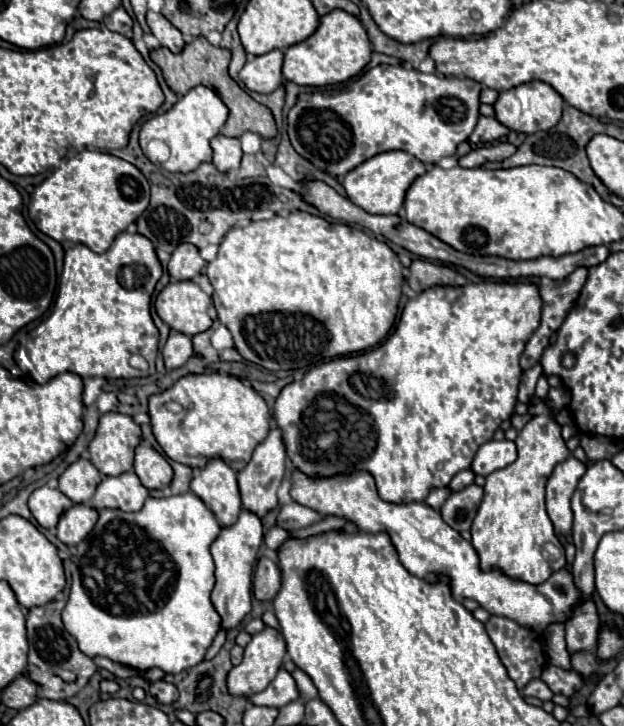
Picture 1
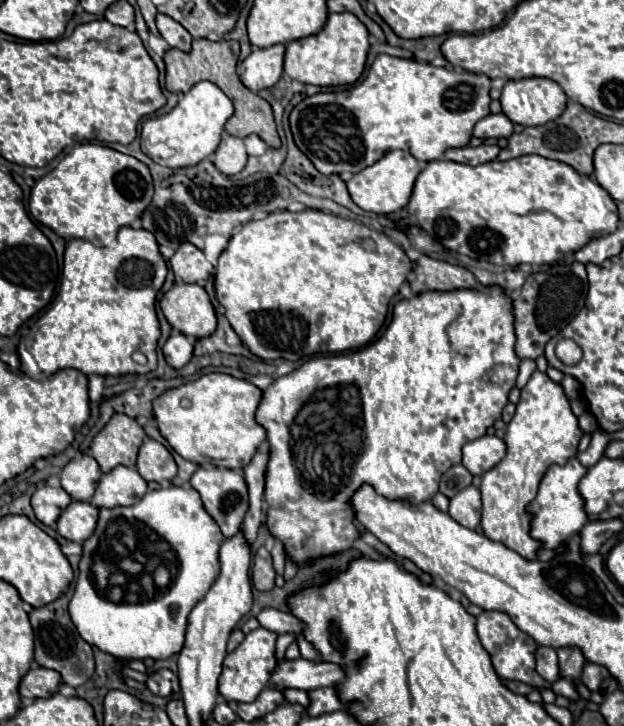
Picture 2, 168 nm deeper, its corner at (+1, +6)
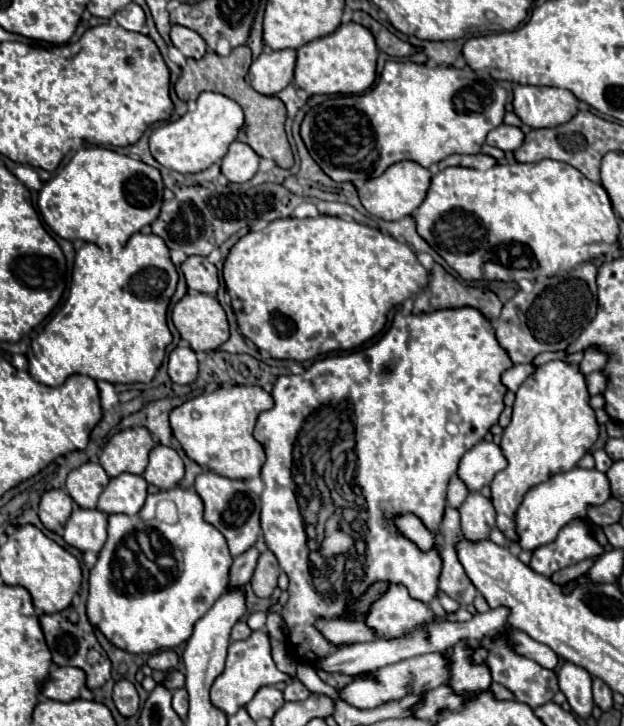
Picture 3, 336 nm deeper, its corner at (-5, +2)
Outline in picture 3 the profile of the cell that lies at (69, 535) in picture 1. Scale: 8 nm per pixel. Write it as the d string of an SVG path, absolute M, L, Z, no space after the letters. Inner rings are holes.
M74 506L74 512L64 528L64 540L80 552L90 550L98 554L106 540L106 514Z

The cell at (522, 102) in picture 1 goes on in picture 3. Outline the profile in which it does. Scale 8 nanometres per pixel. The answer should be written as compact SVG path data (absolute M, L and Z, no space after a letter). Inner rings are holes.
M518 84L512 106L522 124L530 128L554 128L578 112L578 98L564 88Z

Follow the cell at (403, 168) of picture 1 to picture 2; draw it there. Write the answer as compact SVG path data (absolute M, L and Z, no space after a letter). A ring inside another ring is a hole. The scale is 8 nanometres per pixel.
M392 150L384 158L380 158L376 164L354 174L352 180L348 180L348 192L362 210L368 210L374 214L398 212L408 204L412 188L414 188L414 180L420 174L420 170L422 170L420 162L410 152Z

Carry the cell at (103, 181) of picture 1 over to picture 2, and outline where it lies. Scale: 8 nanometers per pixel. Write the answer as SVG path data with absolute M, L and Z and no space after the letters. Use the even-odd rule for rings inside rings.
M80 144L72 148L52 172L48 172L36 182L30 194L28 208L34 220L52 228L62 238L82 238L98 246L108 246L116 240L116 234L122 226L130 226L146 210L152 200L152 194L154 182L146 164L142 164L134 156L116 152L102 144Z

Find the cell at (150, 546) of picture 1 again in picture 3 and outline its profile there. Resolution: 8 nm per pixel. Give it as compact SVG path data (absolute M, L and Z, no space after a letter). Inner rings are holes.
M172 488L150 494L146 504L136 516L110 514L108 516L108 540L98 552L98 562L90 570L90 594L86 602L86 614L94 628L98 628L108 642L130 654L154 654L162 648L176 648L192 634L194 622L202 618L208 608L228 590L232 556L226 540L218 528L204 520L204 502L194 490ZM160 500L172 500L178 506L180 520L166 524L156 518L156 504Z

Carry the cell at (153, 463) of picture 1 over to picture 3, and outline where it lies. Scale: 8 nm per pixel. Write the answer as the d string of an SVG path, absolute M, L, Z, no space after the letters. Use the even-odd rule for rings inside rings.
M156 444L150 452L150 462L144 470L144 478L148 484L158 486L160 490L168 490L180 484L184 476L184 462L176 450Z

